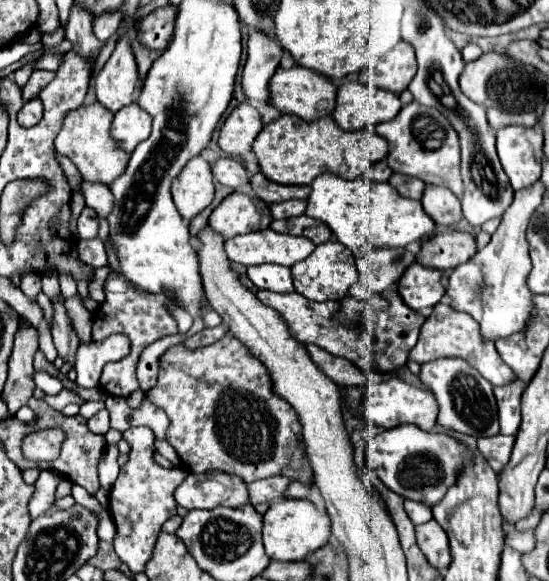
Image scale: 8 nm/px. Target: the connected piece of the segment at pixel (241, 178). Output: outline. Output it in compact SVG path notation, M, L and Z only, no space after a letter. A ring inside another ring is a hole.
M221 157L215 163L211 163L211 169L213 169L213 177L231 189L245 189L249 185L249 175L243 169L241 161L237 159Z

